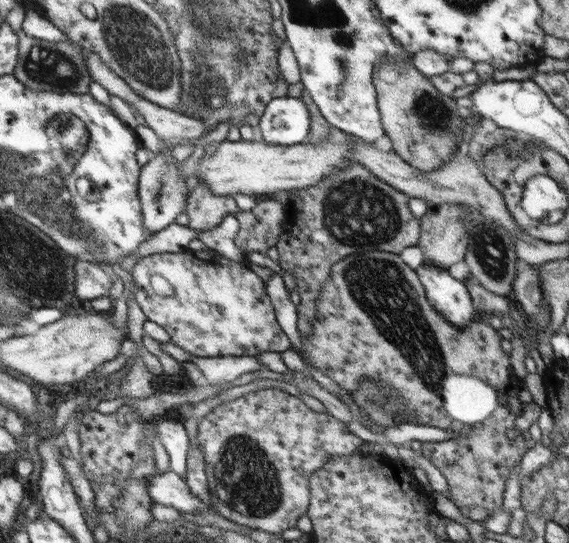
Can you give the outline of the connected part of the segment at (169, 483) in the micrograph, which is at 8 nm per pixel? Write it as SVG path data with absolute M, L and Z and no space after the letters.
M171 469L150 478L149 490L153 503L161 503L190 514L210 512L210 507L189 489L189 485Z

